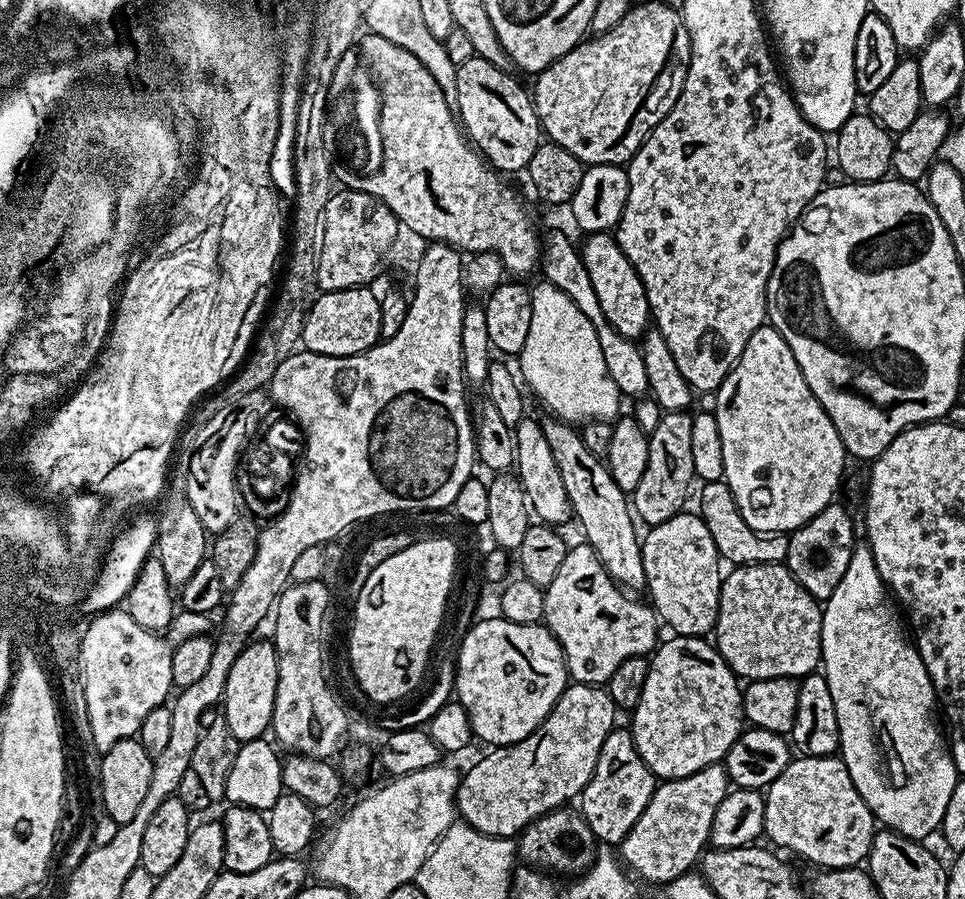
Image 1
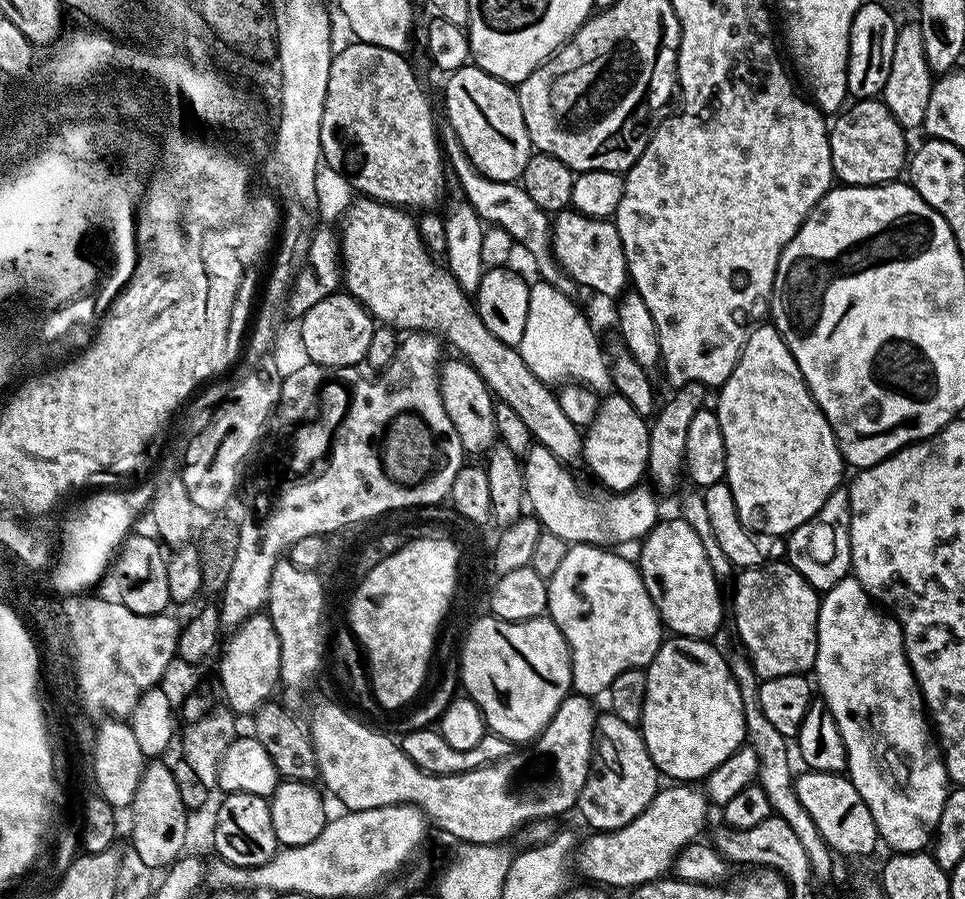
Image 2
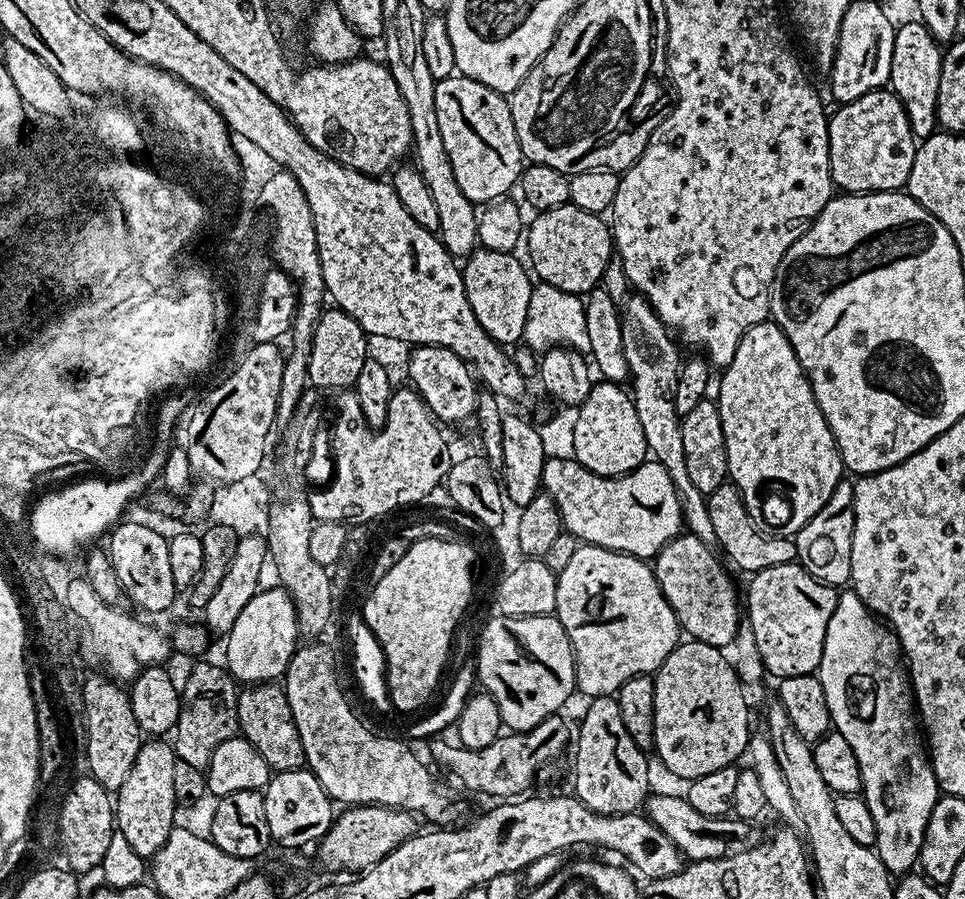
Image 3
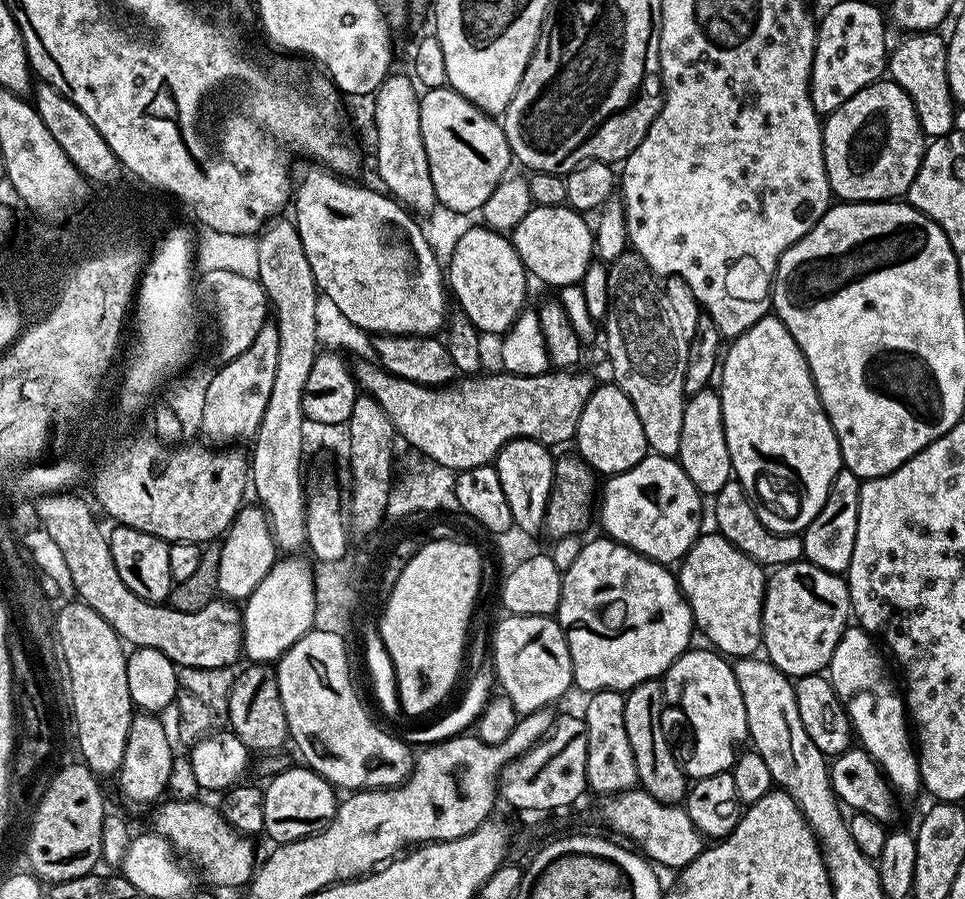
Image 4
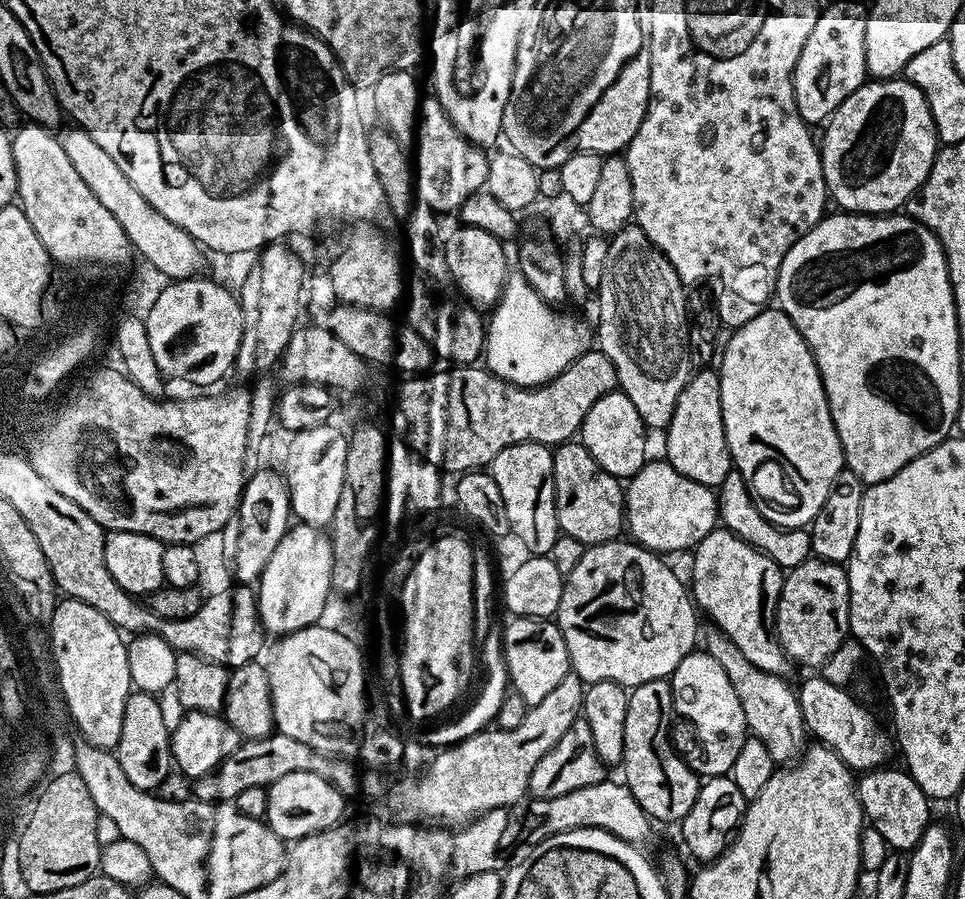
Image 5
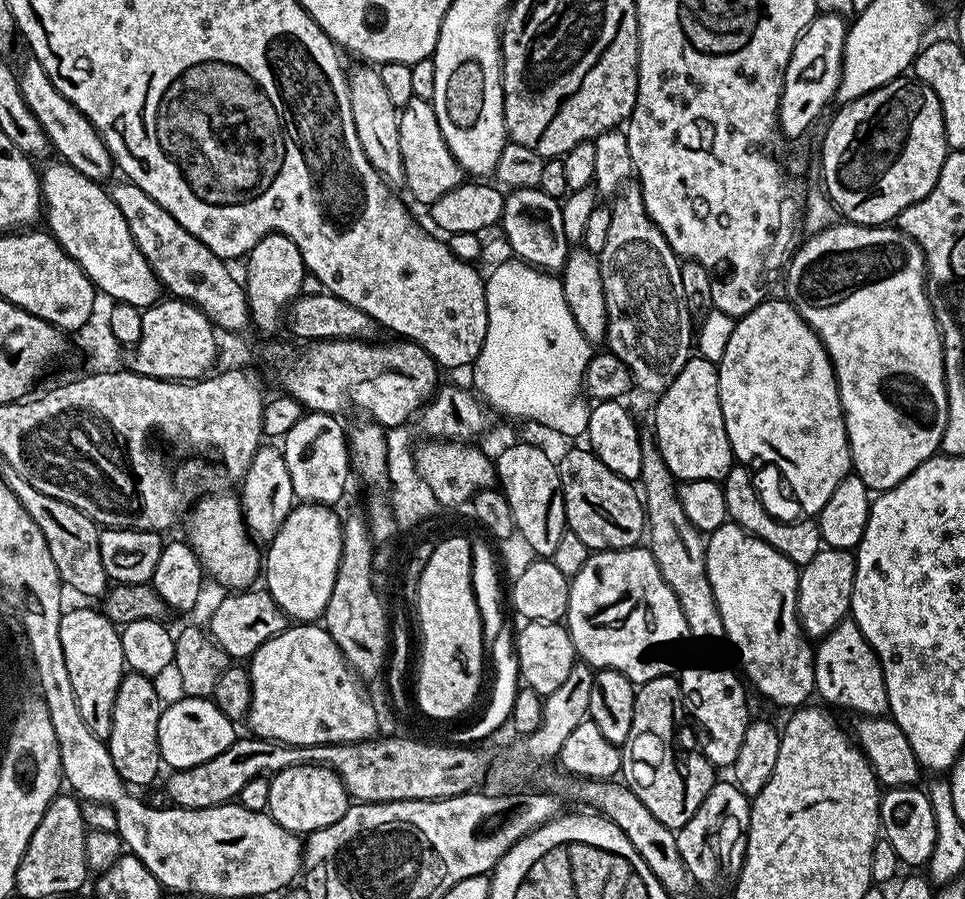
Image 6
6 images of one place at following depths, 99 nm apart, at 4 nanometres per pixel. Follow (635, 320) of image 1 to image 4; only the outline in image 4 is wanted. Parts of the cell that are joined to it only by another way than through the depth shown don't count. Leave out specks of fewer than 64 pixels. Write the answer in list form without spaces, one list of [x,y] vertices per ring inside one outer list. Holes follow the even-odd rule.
[[[567,206],[532,207],[510,233],[518,258],[529,277],[549,284],[553,290],[576,286],[581,283],[586,270],[594,263],[594,228],[575,208]]]

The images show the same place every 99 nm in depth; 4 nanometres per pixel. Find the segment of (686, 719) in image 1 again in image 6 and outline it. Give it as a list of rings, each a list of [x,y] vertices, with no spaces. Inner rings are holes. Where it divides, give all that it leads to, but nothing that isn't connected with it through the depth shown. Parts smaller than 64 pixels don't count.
[[[688,668],[678,676],[683,707],[692,711],[693,718],[704,727],[708,735],[708,745],[702,748],[703,755],[720,770],[727,769],[734,758],[738,758],[742,734],[746,734],[750,719],[748,696],[744,693],[745,681],[737,676],[724,668]]]

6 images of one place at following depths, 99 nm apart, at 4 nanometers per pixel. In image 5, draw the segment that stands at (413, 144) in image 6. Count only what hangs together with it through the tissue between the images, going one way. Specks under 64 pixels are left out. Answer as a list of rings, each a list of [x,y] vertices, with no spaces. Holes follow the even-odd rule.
[[[439,106],[433,108],[433,112],[428,112],[425,116],[423,113],[419,117],[418,135],[414,140],[414,149],[416,148],[416,160],[414,156],[416,194],[437,214],[443,214],[443,212],[455,213],[468,198],[487,185],[489,157],[487,155],[483,156],[480,153],[483,151],[477,145],[470,144],[465,140],[463,134],[449,122],[443,108]]]

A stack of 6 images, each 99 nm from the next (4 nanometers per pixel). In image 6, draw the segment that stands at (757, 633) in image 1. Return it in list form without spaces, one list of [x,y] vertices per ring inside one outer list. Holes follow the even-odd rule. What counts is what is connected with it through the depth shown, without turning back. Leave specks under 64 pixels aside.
[[[827,546],[821,547],[820,552],[814,554],[814,558],[810,558],[810,562],[799,569],[796,613],[805,636],[822,638],[849,615],[855,573],[856,558],[851,551]]]

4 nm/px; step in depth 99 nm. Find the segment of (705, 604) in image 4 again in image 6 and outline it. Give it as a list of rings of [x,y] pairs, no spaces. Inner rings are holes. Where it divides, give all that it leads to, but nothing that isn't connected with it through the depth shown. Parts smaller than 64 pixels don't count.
[[[725,522],[721,528],[714,530],[707,537],[704,549],[706,558],[706,574],[710,582],[710,590],[714,590],[714,598],[718,602],[718,610],[722,614],[722,626],[727,643],[736,647],[740,655],[740,664],[744,667],[743,675],[769,700],[780,708],[795,710],[813,699],[816,679],[814,666],[816,657],[809,637],[804,635],[800,619],[796,613],[798,602],[798,582],[800,574],[797,565],[791,564],[781,552],[774,550],[757,536],[751,536],[737,524]]]

